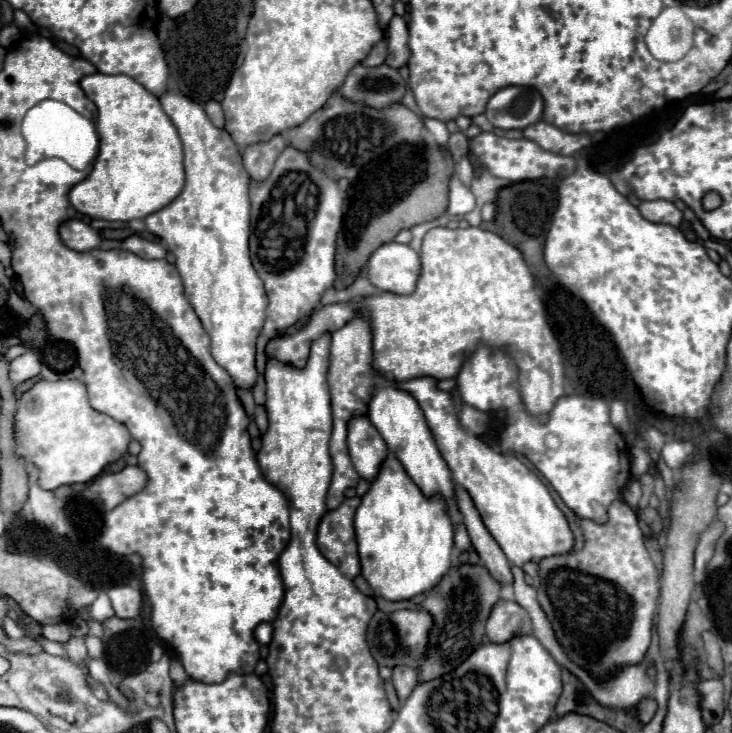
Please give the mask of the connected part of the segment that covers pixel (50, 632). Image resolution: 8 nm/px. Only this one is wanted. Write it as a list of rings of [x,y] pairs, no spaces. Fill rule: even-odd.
[[[65,623],[42,625],[42,635],[48,640],[61,643],[66,643],[71,637],[69,629]]]

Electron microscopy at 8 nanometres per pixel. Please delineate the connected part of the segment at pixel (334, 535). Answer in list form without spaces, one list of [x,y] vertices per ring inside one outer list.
[[[346,498],[340,508],[330,510],[318,524],[316,544],[322,556],[340,568],[348,578],[360,574],[360,558],[356,552],[356,536],[352,528],[352,516],[360,504],[360,498]]]

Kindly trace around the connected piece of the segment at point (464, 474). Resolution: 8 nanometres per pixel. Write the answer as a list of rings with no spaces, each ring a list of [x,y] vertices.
[[[414,378],[400,386],[418,400],[438,448],[452,470],[452,478],[468,490],[484,526],[512,566],[522,568],[526,562],[540,562],[542,558],[566,554],[574,548],[572,530],[540,478],[516,456],[498,454],[480,438],[466,434],[458,422],[458,406],[450,392],[438,390],[434,378]]]

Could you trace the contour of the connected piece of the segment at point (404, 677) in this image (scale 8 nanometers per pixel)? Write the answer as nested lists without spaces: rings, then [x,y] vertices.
[[[392,668],[392,684],[398,692],[400,702],[404,702],[412,688],[416,686],[416,670],[414,668]]]

